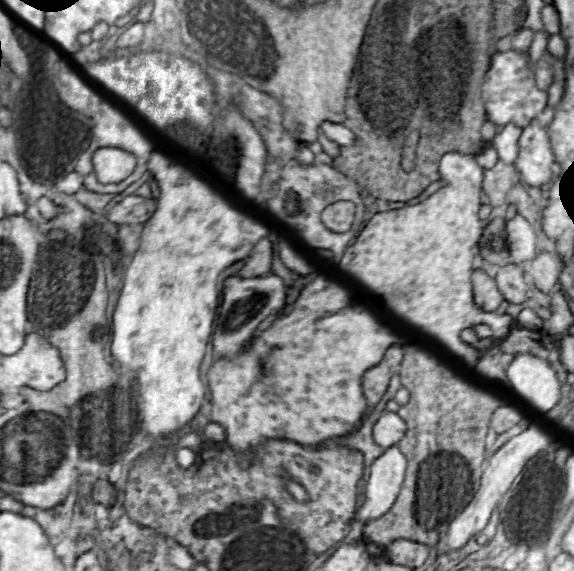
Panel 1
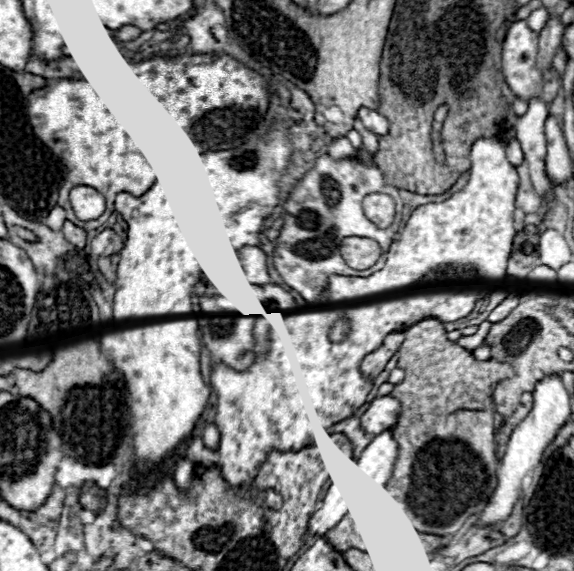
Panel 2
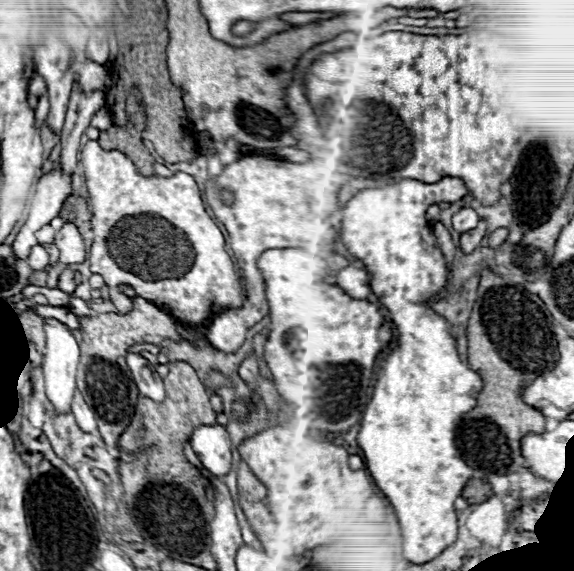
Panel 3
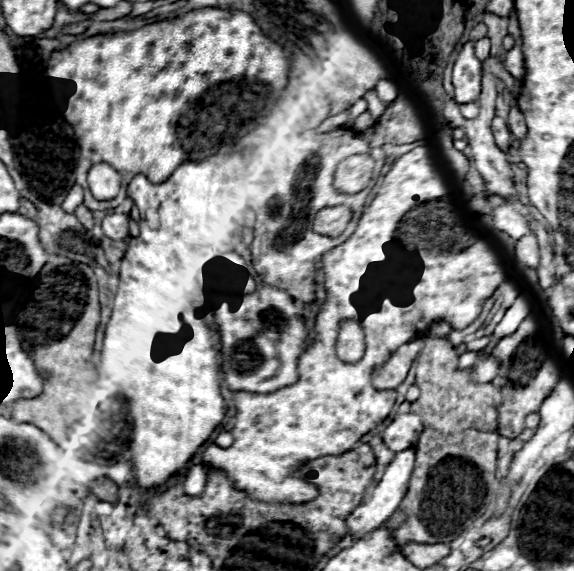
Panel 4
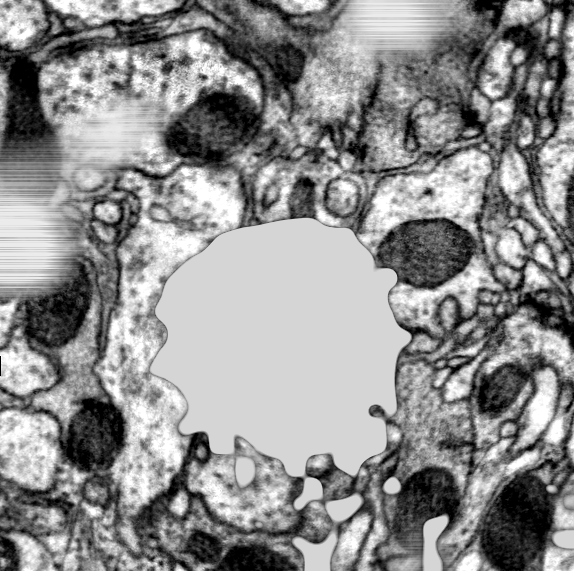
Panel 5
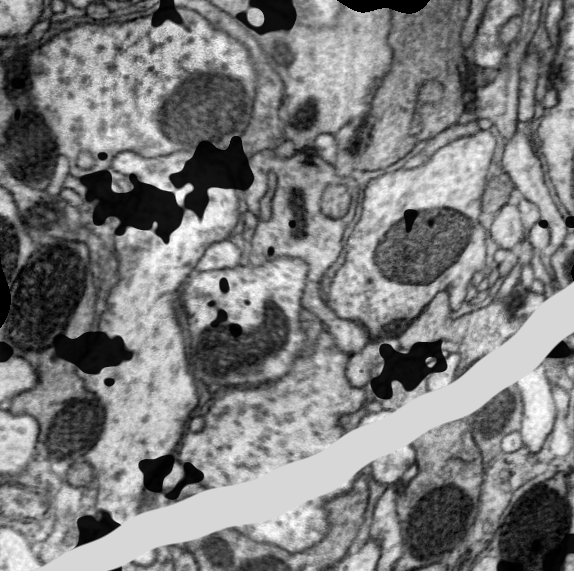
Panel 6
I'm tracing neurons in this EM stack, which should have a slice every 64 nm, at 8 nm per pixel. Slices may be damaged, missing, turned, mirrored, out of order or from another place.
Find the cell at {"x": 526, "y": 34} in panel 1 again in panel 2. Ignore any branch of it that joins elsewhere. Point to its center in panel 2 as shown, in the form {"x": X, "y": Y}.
{"x": 538, "y": 19}

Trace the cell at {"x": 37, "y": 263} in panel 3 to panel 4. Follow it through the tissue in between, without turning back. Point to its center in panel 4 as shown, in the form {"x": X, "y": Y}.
{"x": 527, "y": 249}

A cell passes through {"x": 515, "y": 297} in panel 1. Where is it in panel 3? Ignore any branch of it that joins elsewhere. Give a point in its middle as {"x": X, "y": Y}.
{"x": 71, "y": 246}

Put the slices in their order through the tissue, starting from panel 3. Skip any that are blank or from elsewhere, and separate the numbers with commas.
3, 6, 5, 4, 2, 1

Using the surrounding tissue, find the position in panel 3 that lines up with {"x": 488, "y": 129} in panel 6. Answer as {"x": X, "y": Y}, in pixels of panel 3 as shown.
{"x": 88, "y": 138}

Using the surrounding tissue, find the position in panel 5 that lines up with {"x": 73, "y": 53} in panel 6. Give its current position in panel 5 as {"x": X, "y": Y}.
{"x": 79, "y": 69}

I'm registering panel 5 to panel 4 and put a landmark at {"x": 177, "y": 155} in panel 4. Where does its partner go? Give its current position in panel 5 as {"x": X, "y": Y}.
{"x": 175, "y": 156}

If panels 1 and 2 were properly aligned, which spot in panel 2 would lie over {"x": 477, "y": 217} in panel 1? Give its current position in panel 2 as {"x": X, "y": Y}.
{"x": 511, "y": 220}

